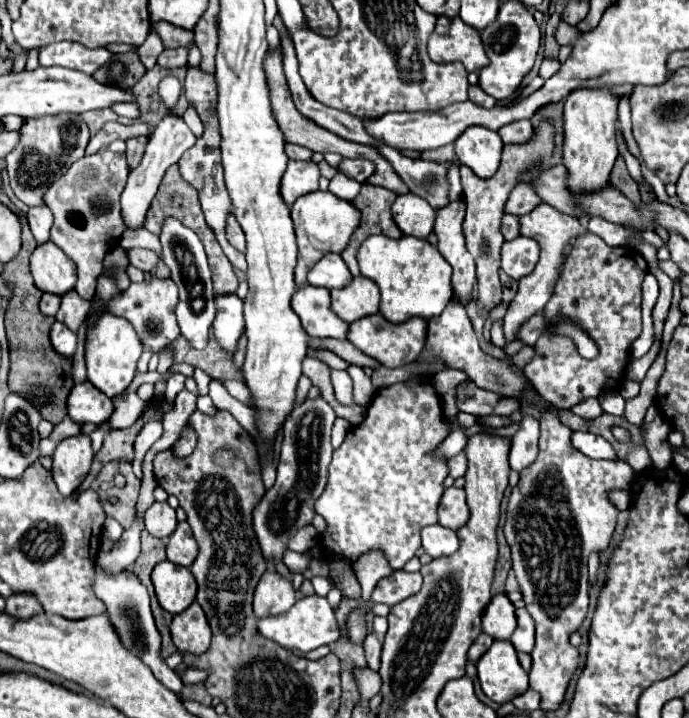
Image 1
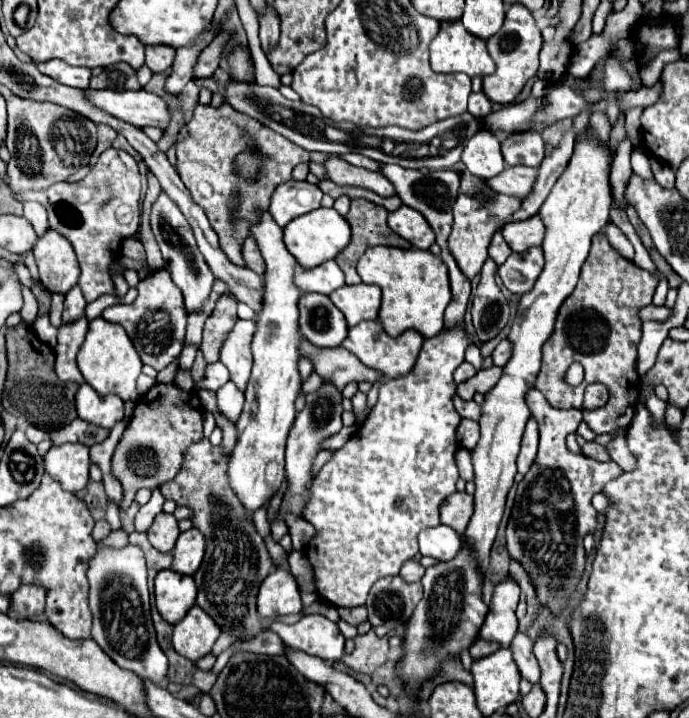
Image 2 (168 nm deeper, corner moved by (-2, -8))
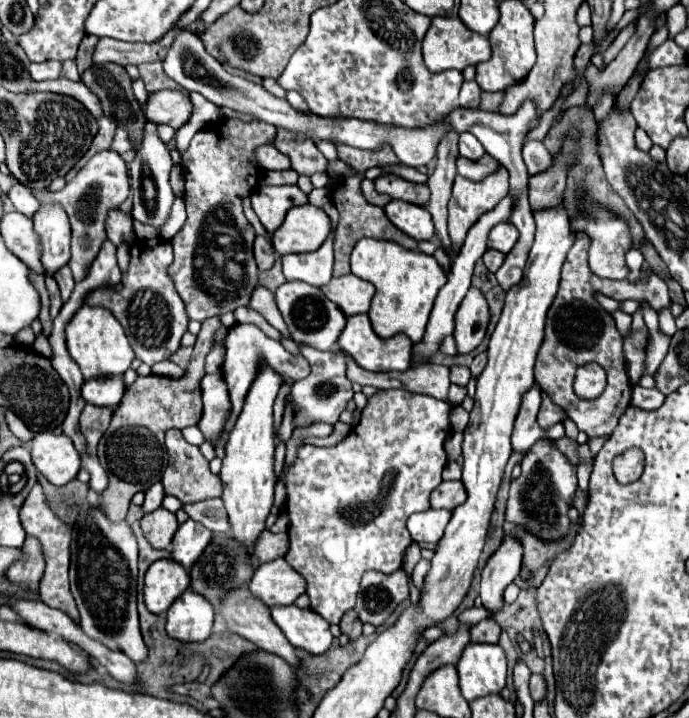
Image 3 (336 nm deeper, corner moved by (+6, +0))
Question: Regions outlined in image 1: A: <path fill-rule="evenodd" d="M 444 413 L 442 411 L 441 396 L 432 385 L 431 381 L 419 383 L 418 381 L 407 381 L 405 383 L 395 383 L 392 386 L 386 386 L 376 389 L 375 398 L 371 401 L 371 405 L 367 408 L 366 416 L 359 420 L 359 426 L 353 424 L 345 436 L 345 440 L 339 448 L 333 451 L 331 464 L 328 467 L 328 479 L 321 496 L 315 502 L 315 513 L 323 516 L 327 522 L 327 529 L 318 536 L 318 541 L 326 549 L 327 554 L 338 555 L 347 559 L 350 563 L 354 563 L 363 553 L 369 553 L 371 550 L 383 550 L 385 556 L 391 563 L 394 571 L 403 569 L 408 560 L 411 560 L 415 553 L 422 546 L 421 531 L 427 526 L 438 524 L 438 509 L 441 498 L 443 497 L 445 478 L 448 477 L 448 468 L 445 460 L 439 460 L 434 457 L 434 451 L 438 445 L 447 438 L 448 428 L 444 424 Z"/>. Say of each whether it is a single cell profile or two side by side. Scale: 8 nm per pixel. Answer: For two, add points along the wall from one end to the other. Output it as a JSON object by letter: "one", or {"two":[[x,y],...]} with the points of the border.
{"A":"one"}

